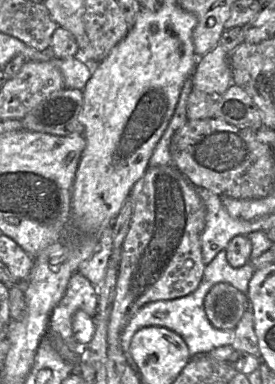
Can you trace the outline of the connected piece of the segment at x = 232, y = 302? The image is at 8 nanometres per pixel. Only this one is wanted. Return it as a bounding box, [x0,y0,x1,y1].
[204,283,250,330]

